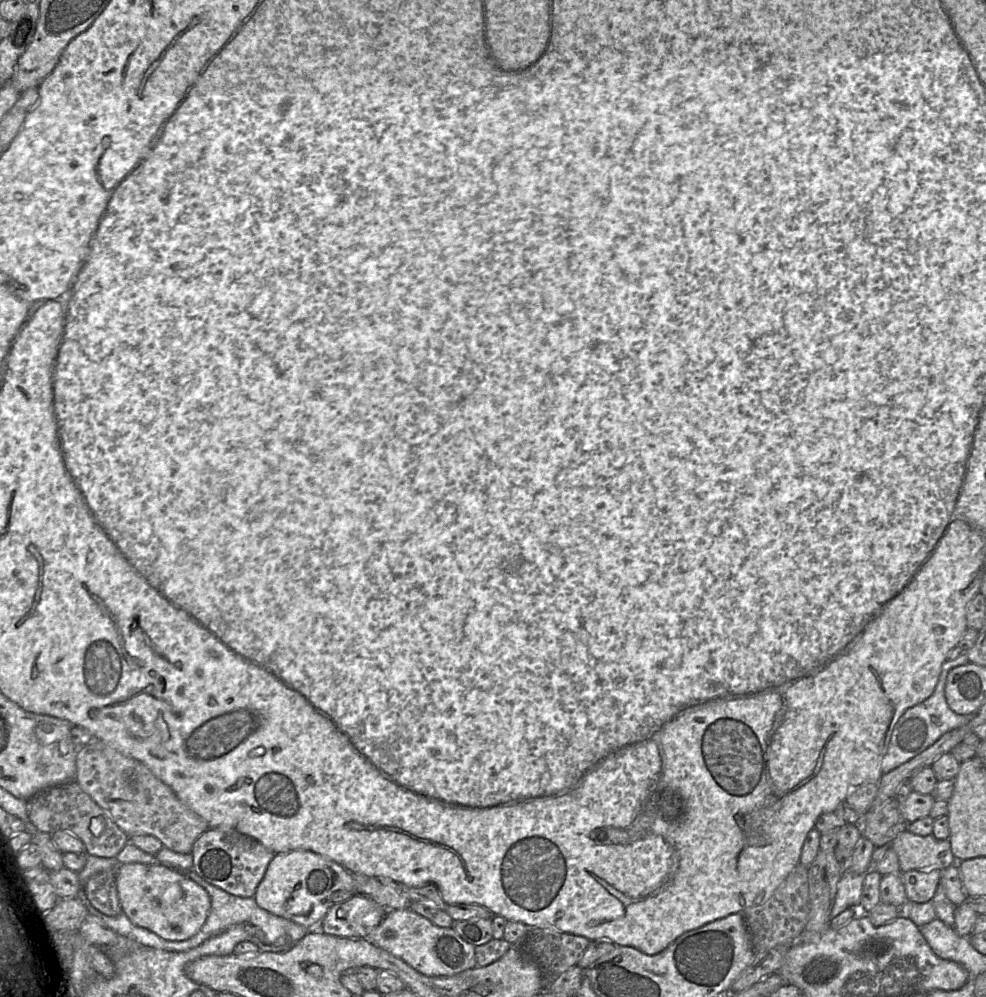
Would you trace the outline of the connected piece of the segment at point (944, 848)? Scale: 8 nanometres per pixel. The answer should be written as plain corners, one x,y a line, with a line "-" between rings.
905,830
891,842
891,849
898,855
901,873
943,870
958,862
952,853
950,841
939,840
932,834
920,836

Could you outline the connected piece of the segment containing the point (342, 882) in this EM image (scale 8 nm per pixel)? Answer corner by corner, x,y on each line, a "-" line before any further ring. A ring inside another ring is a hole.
307,850
275,854
253,896
262,909
306,928
317,928
337,891
356,892
352,875
335,861

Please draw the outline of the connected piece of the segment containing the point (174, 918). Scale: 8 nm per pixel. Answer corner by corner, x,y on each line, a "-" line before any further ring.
120,864
116,885
122,912
129,920
166,940
183,941
191,938
209,915
211,900
207,891
183,872
162,864

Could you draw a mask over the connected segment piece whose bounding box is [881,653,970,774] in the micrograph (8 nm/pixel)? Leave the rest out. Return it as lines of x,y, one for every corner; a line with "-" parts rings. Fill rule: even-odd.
963,653
953,661
944,661
937,684
930,697
922,703
907,709
898,719
892,731
887,752
881,762
883,774
914,758
935,743
943,734
965,725
970,720
970,715
960,715
953,712
945,699
946,679
949,671
967,663
970,663
968,656

